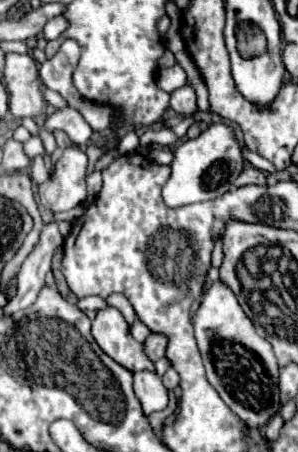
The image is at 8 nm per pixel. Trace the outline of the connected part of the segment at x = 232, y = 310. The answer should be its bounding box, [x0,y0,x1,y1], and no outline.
[193,284,281,428]

